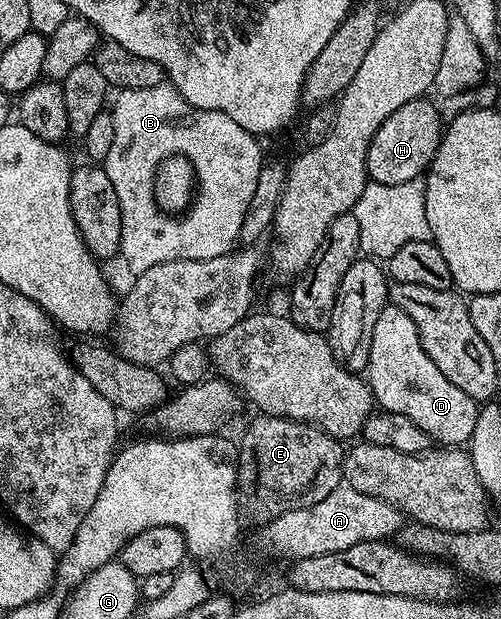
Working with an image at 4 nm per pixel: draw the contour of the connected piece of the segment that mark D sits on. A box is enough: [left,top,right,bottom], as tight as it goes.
[367,302,478,445]

